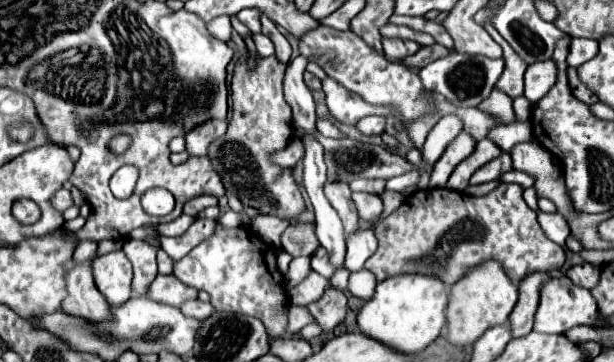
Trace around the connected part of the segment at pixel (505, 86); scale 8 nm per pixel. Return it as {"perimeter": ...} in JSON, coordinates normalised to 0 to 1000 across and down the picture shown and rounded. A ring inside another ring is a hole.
{"perimeter":[[[796,72],[793,88],[816,127],[819,138],[818,160],[822,166],[822,188],[819,188],[819,202],[809,224],[808,240],[834,273],[842,271],[842,265],[852,265],[852,210],[855,210],[858,177],[839,149],[839,138],[822,116],[822,105],[816,105],[809,94],[809,83],[803,83],[803,72]]]}

